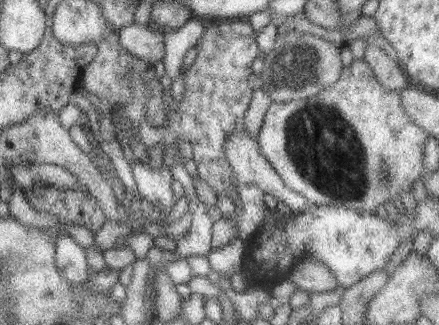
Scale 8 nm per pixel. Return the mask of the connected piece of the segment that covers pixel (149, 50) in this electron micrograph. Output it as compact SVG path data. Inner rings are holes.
M133 22L119 29L119 43L128 54L152 66L163 59L164 37L160 30L153 31L147 26L140 26Z

